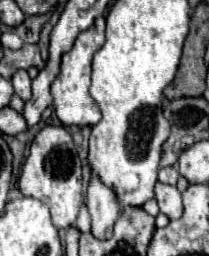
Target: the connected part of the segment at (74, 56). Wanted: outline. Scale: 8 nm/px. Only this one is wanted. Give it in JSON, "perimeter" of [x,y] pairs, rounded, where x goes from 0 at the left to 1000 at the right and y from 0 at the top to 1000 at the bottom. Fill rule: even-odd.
{"perimeter":[[[459,70],[450,102],[383,125],[383,141],[364,148],[364,172],[344,180],[344,195],[297,219],[297,273],[287,273],[278,305],[258,313],[258,328],[249,328],[249,375],[258,375],[249,414],[258,414],[258,438],[268,438],[278,469],[306,492],[450,492],[450,484],[478,477],[478,430],[459,422],[459,398],[440,391],[421,344],[431,344],[440,219],[498,172],[498,109],[507,109],[507,78]]]}

